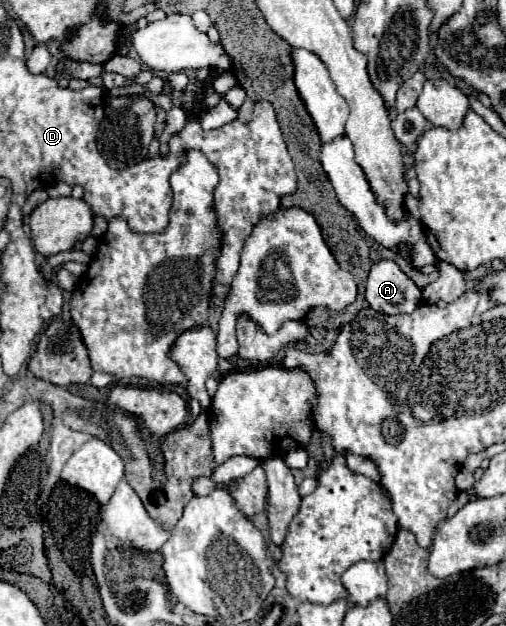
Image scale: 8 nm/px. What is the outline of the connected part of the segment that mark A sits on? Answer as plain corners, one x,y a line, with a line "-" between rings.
379,261
371,267
367,279
367,303
385,315
413,313
421,303
417,285
393,261

